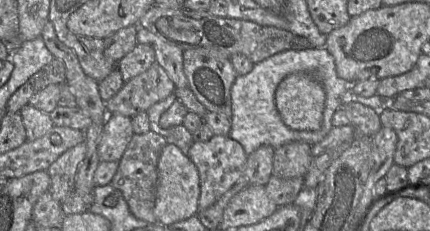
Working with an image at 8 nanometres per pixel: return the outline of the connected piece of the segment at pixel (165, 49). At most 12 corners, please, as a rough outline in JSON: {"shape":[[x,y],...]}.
{"shape":[[139,27],[138,43],[151,45],[176,88],[189,87],[183,50]]}

